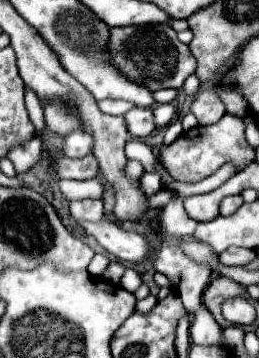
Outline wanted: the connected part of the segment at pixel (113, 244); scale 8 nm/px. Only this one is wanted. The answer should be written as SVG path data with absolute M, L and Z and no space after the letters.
M100 173L98 176L104 182L104 216L98 222L86 222L86 220L78 220L78 224L86 230L86 234L90 234L92 238L98 240L98 244L112 254L114 258L122 260L122 262L142 262L148 254L148 240L142 234L136 232L126 232L122 230L114 220L110 220L112 212L114 212L114 190L104 176Z

